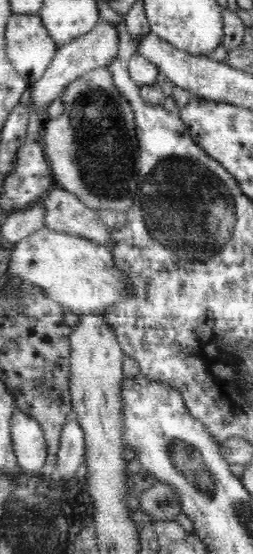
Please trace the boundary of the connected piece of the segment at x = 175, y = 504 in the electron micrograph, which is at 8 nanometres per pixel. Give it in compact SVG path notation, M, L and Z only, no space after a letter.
M154 481L151 488L142 491L140 509L155 521L175 521L182 513L178 492L166 482Z

